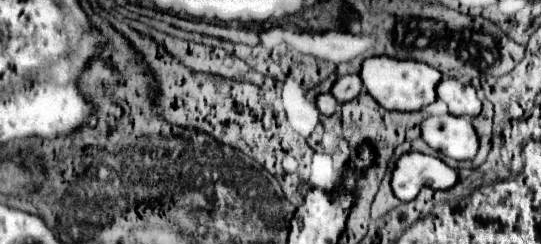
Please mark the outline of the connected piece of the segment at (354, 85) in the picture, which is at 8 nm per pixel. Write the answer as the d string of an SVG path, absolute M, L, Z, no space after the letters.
M346 74L346 76L340 76L340 78L334 82L334 86L330 88L330 94L342 104L342 102L348 102L348 100L356 98L356 96L360 94L360 90L362 90L360 76L358 76L358 74L354 74L354 76Z

